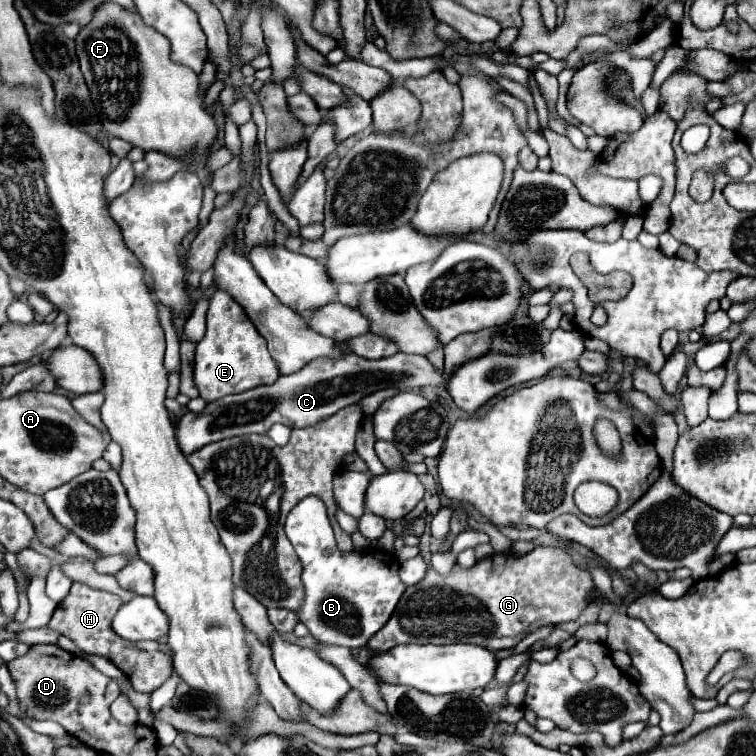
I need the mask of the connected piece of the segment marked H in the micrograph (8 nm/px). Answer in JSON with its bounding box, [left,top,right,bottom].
[49,581,173,693]

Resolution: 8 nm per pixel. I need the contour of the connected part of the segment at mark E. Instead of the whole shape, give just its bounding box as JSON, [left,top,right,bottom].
[193,291,279,403]

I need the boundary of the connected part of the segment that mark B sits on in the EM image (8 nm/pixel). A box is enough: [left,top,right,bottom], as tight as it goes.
[285,497,405,649]

